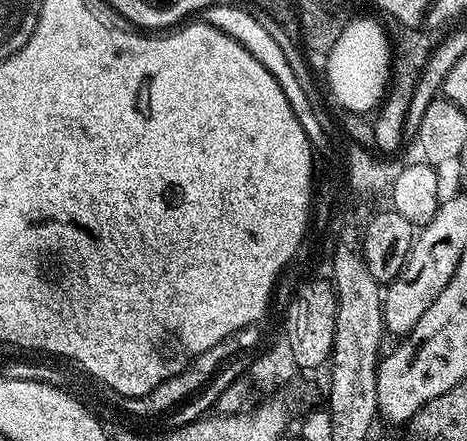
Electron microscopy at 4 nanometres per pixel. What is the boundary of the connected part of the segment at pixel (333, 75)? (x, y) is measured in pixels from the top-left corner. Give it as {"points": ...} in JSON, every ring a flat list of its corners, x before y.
{"points":[[368,17,351,18,345,24,325,60,328,85,342,108,352,113,370,113,383,102,391,78,392,41,387,35,376,20]]}

